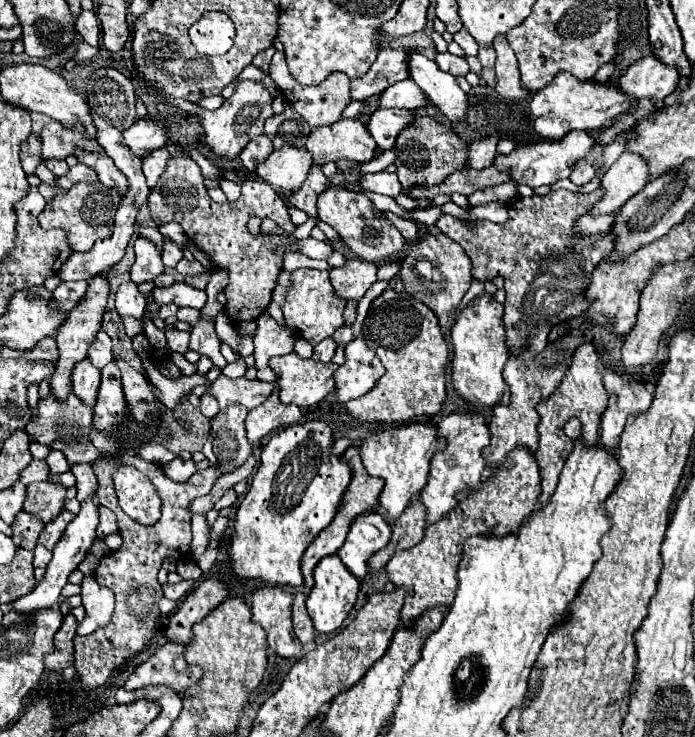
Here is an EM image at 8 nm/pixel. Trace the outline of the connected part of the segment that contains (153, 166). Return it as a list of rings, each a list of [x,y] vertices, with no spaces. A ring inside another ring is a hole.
[[[159,148],[159,150],[155,150],[151,156],[147,156],[147,158],[143,160],[143,174],[145,174],[145,178],[147,178],[149,188],[153,188],[155,182],[157,182],[157,180],[161,178],[161,174],[165,172],[169,158],[171,158],[169,152],[167,152],[165,148]]]

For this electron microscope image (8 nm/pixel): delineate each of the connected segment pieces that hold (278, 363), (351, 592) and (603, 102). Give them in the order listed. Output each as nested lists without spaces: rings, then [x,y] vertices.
[[[295,352],[269,360],[271,370],[279,376],[281,402],[309,408],[319,404],[333,388],[333,372],[337,364],[303,360]]]
[[[331,554],[327,558],[323,558],[317,568],[315,568],[315,586],[311,588],[311,594],[307,598],[307,612],[315,624],[317,632],[333,632],[337,630],[343,620],[347,618],[347,614],[351,612],[355,600],[357,600],[357,592],[359,592],[359,580],[347,570],[345,564],[341,564],[337,554]]]
[[[563,72],[531,98],[531,120],[535,132],[545,140],[561,140],[571,130],[597,130],[609,126],[619,114],[631,108],[631,100],[617,88],[597,84],[593,80],[577,80]]]

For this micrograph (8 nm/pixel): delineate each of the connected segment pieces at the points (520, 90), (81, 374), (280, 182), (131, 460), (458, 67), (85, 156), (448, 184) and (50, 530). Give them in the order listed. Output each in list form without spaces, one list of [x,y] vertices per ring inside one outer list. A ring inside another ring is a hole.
[[[503,34],[495,36],[493,48],[497,52],[497,62],[495,62],[495,74],[497,74],[497,86],[495,90],[509,100],[527,100],[529,92],[527,88],[521,86],[521,76],[517,70],[517,58],[507,44],[507,38]]]
[[[83,360],[75,366],[71,380],[73,380],[73,394],[79,396],[83,404],[93,408],[97,402],[97,392],[99,392],[99,382],[101,382],[99,370],[95,370],[89,360]]]
[[[281,148],[273,150],[271,156],[255,168],[255,174],[279,192],[297,190],[311,168],[313,160],[305,148]]]
[[[123,454],[123,456],[111,456],[111,458],[101,456],[99,460],[95,460],[91,464],[91,468],[99,480],[99,490],[97,490],[99,504],[107,506],[109,510],[113,510],[117,514],[119,534],[123,538],[123,544],[119,550],[103,556],[99,562],[99,568],[95,570],[95,580],[101,586],[111,588],[117,596],[117,606],[115,606],[111,622],[105,628],[99,628],[97,632],[93,632],[91,636],[77,636],[73,640],[75,670],[77,670],[83,690],[93,690],[93,688],[105,684],[115,668],[119,668],[123,662],[127,662],[135,654],[143,652],[145,646],[155,638],[157,622],[161,616],[157,600],[163,592],[161,584],[157,582],[157,572],[165,558],[174,557],[182,558],[182,560],[188,558],[189,542],[191,542],[191,514],[189,514],[187,506],[193,498],[207,494],[217,480],[217,470],[209,466],[205,470],[195,472],[187,482],[177,484],[177,482],[169,480],[157,464],[147,462],[135,454]],[[123,464],[129,464],[133,468],[141,470],[143,474],[153,476],[151,482],[155,486],[155,492],[159,492],[159,498],[161,498],[161,518],[151,526],[143,526],[143,524],[135,522],[133,518],[129,518],[117,502],[113,474],[115,474],[115,468],[121,468]],[[143,588],[149,590],[149,596],[143,594],[143,598],[139,598],[139,592]]]
[[[445,52],[445,54],[437,54],[437,64],[443,68],[443,70],[447,70],[447,72],[451,72],[451,74],[455,74],[455,76],[463,76],[465,72],[467,72],[467,64],[465,64],[465,58],[461,58],[459,56],[459,60],[457,62],[449,62],[449,64],[445,64],[443,62],[443,56],[451,56],[449,52]]]
[[[77,150],[75,156],[79,158],[79,162],[83,162],[83,164],[87,164],[87,166],[97,170],[101,184],[107,184],[107,188],[119,188],[121,198],[127,196],[127,176],[123,176],[115,168],[115,162],[109,156],[91,154],[91,152],[83,152],[83,150]]]
[[[493,166],[491,168],[483,168],[483,170],[467,168],[463,172],[459,170],[459,172],[453,172],[451,176],[447,176],[447,180],[443,184],[435,184],[431,188],[415,186],[415,188],[407,190],[405,194],[415,198],[415,200],[435,198],[437,194],[453,194],[453,192],[471,196],[475,190],[481,190],[481,188],[487,188],[487,186],[495,186],[495,184],[503,184],[507,180],[509,180],[509,176],[505,172],[497,172]]]
[[[67,510],[59,512],[59,516],[57,516],[55,520],[51,520],[51,524],[47,524],[47,526],[45,526],[45,530],[41,532],[41,536],[39,536],[37,544],[45,546],[47,550],[53,550],[53,548],[55,548],[55,544],[59,542],[59,538],[63,536],[63,532],[65,532],[65,528],[67,528],[67,524],[69,524],[73,518],[75,518],[75,514],[71,514],[71,512],[67,512]]]

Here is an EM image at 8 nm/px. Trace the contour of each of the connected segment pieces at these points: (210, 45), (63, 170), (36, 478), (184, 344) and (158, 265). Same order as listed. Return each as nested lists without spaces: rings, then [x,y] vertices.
[[[207,12],[191,26],[189,37],[199,54],[219,56],[233,46],[235,28],[223,12]]]
[[[51,158],[51,160],[45,160],[43,164],[45,164],[45,166],[53,172],[53,176],[57,176],[57,178],[69,172],[69,164],[67,164],[65,160],[55,160],[55,158]]]
[[[33,460],[25,472],[21,474],[21,482],[25,486],[29,484],[35,484],[35,482],[43,482],[43,480],[49,480],[49,466],[45,460]]]
[[[169,328],[169,330],[165,330],[165,336],[167,336],[169,350],[181,352],[181,354],[185,354],[189,350],[189,332],[183,332],[183,330],[177,330],[177,328]]]
[[[137,236],[135,240],[135,264],[131,268],[131,280],[135,284],[139,282],[151,282],[155,276],[163,272],[163,262],[161,262],[161,252],[157,246],[143,236]]]

